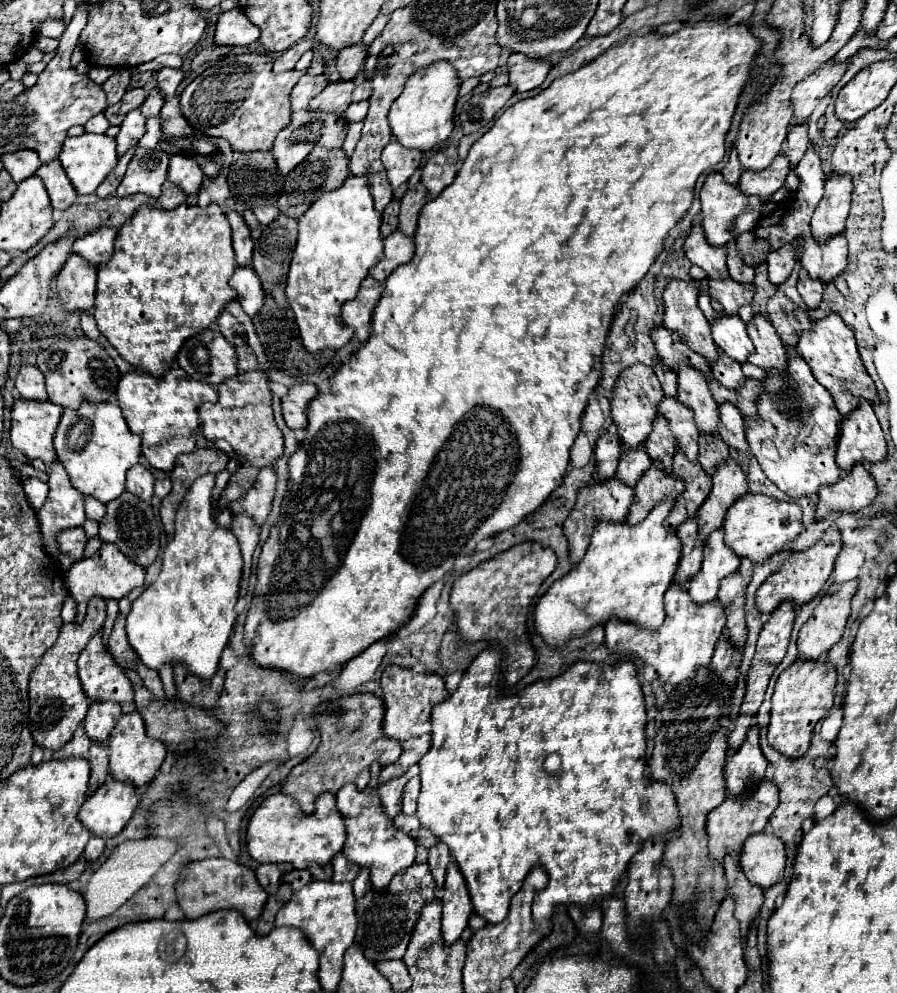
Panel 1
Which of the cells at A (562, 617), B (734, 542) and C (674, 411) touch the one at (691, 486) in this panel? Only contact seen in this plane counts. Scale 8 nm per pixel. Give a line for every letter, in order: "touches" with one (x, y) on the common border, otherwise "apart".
A: touches (672, 508)
B: apart
C: touches (686, 454)

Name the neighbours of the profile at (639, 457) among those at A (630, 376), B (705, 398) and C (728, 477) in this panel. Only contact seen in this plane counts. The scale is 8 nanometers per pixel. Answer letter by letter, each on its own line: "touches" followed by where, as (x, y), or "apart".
A: touches (633, 447)
B: apart
C: apart

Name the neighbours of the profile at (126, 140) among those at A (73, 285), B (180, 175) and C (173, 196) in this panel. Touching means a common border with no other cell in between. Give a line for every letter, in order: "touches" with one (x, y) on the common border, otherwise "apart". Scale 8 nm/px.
A: apart
B: apart
C: apart

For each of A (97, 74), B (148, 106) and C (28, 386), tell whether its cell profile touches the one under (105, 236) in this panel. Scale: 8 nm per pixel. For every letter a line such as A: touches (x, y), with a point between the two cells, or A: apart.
A: apart
B: apart
C: apart

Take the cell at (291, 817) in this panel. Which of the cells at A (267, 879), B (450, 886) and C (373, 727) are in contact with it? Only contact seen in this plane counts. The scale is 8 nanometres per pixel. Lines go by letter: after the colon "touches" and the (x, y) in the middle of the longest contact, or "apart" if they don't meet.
A: touches (270, 863)
B: apart
C: touches (300, 806)

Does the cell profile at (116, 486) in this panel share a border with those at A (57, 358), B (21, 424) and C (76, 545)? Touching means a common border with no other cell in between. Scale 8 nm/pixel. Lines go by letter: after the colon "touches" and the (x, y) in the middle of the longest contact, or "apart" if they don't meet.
A: touches (89, 401)
B: touches (55, 433)
C: apart

